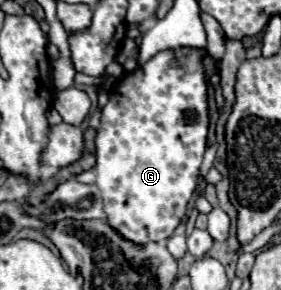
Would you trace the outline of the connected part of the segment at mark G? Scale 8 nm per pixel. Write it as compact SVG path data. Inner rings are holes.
M162 51L160 55L154 55L142 69L128 73L120 79L120 83L116 83L116 87L110 91L110 101L106 103L104 111L102 111L102 123L98 127L98 135L96 135L96 185L102 191L102 199L104 199L104 209L108 213L108 223L112 227L116 227L126 239L132 239L134 243L148 243L148 241L162 241L166 237L170 237L174 233L174 229L178 227L180 219L184 217L186 205L192 197L192 191L196 189L198 183L198 175L200 175L200 165L202 165L202 157L206 151L206 135L208 135L208 103L206 103L206 81L204 81L204 55L206 51L200 51L200 55L192 55L192 51L180 51L180 55L176 55L176 51Z

